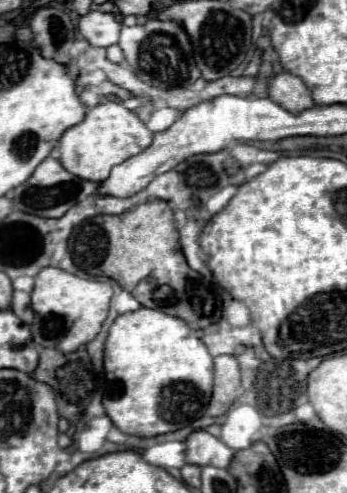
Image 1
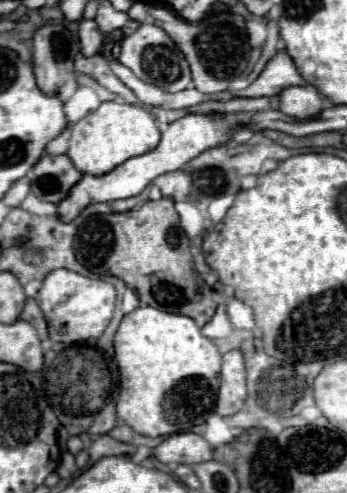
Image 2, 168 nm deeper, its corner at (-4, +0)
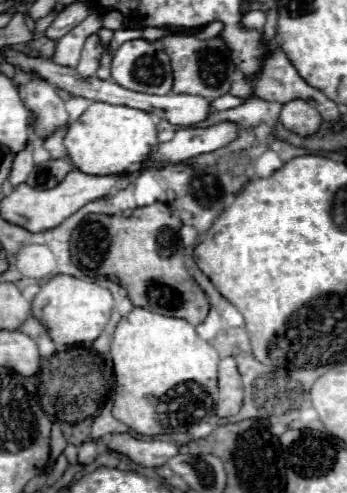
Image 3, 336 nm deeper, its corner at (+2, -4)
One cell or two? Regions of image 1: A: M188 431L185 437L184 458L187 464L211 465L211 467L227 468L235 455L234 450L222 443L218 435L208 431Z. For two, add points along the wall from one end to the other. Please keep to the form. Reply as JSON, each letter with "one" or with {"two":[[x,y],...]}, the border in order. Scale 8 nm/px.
{"A":"one"}

